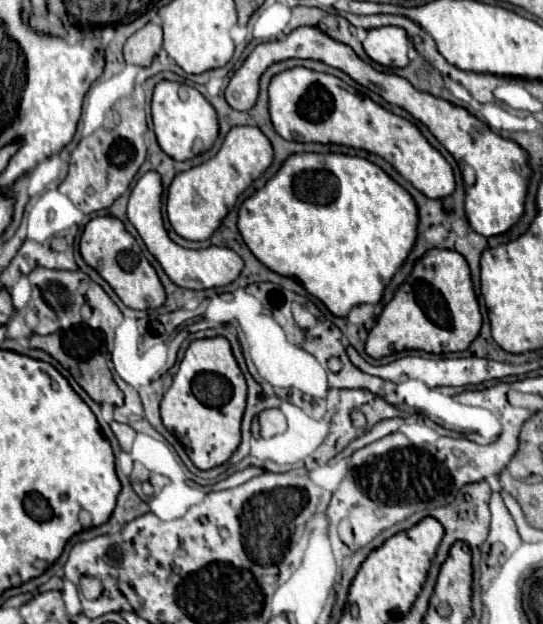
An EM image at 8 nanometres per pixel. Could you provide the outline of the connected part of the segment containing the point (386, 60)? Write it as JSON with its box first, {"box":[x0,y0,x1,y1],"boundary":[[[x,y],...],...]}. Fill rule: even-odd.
{"box":[362,26,408,68],"boundary":[[[384,26],[368,30],[366,40],[362,42],[366,54],[382,66],[404,68],[408,64],[408,36],[402,28]]]}

